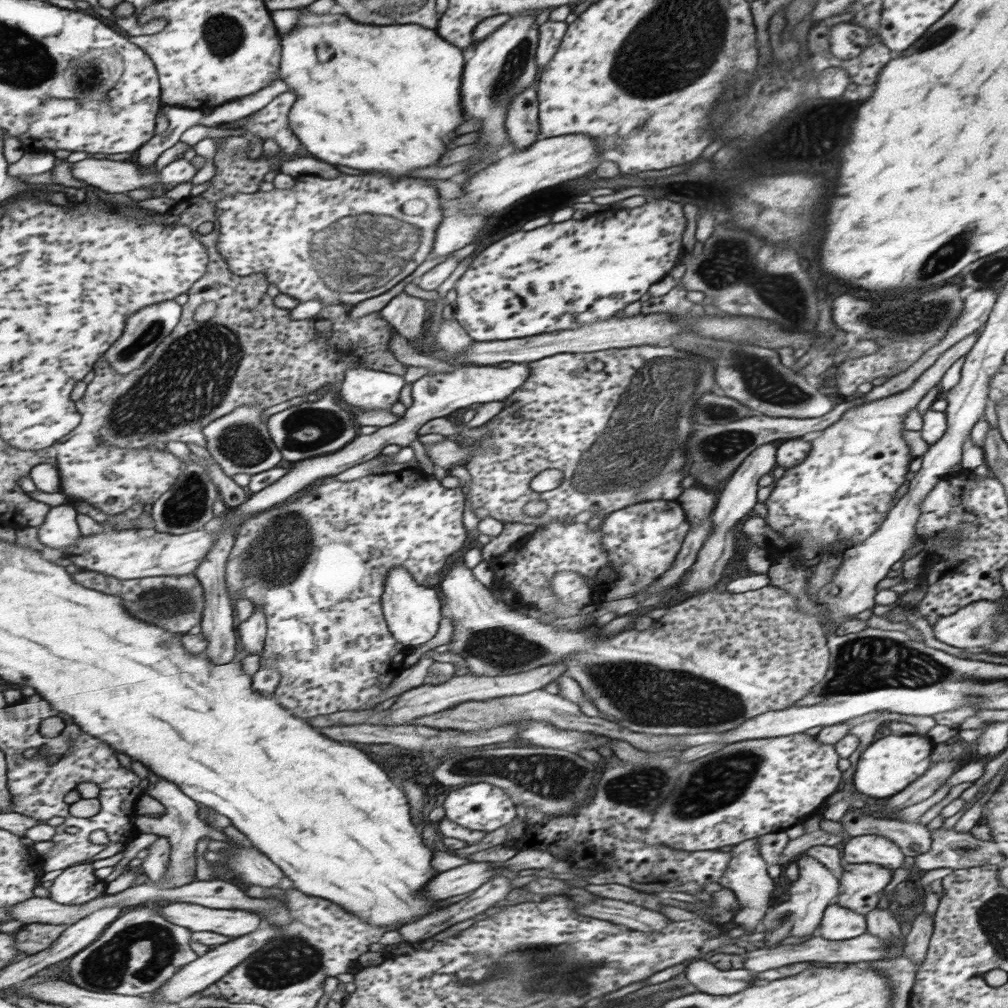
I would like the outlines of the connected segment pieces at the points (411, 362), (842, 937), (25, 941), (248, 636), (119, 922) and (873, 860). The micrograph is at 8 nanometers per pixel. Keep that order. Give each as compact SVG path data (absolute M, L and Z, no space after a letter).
M394 329L391 338L389 338L389 346L387 346L387 349L391 351L393 357L395 357L398 362L401 362L401 364L405 366L425 367L434 373L450 372L456 369L455 365L441 362L439 359L435 360L435 358L429 358L429 356L423 356L423 354L415 352L409 345L408 340L399 336Z
M831 906L823 913L819 937L831 941L846 941L866 933L866 918L853 910Z
M31 923L24 925L21 930L14 934L17 950L21 958L36 955L54 945L63 932L67 930L68 924Z
M263 605L255 607L251 618L238 626L238 638L248 654L261 655L264 652L265 640L268 640L268 622Z
M167 900L147 902L117 918L99 939L70 958L72 982L93 992L139 996L160 989L179 968L197 960L200 956L191 948L193 932L160 914L169 904Z
M871 834L849 838L841 852L842 862L847 864L883 864L881 868L891 872L902 866L903 857L895 844Z

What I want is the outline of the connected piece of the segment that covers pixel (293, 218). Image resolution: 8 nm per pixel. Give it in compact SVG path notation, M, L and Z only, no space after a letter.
M344 173L334 178L304 175L295 181L289 190L235 194L215 206L221 223L217 246L233 274L246 277L263 272L270 284L300 303L317 299L325 307L343 303L354 306L367 298L379 298L379 294L391 294L399 282L407 282L431 258L431 245L445 216L443 194L439 194L435 182L419 182L419 178L355 178Z

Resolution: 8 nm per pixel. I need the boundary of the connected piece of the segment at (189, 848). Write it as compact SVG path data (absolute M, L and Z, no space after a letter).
M157 777L157 783L147 787L147 794L160 800L166 806L166 812L154 819L147 816L140 818L141 828L145 832L169 837L172 844L171 863L169 863L167 874L164 875L162 882L155 885L159 889L180 888L197 881L195 877L197 874L197 844L201 838L206 836L212 840L225 842L231 842L231 840L221 830L199 817L200 803L187 796L177 784L165 777Z

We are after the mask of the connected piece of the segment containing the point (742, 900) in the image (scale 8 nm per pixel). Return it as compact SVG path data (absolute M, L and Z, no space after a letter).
M757 837L743 842L739 842L727 850L729 852L729 861L716 883L723 889L733 891L733 896L737 899L737 909L734 916L734 922L738 928L743 929L745 935L752 934L755 929L759 929L759 919L765 915L769 908L769 900L772 895L774 884L769 878L766 869L767 863L759 856L757 852Z

